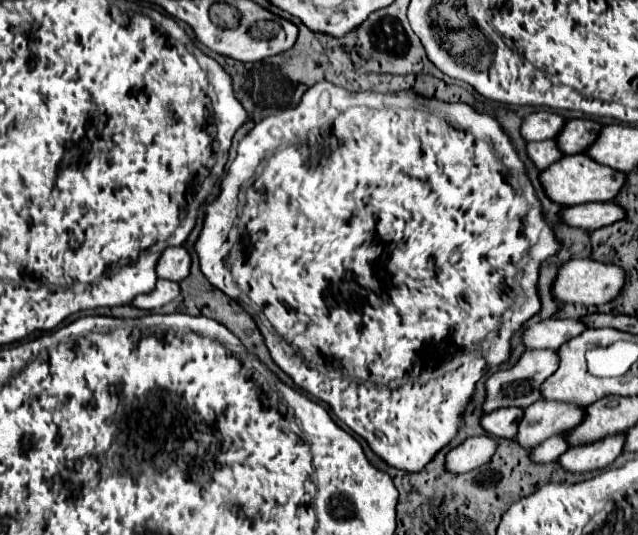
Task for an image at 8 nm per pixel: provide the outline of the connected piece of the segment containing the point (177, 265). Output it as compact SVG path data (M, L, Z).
M169 247L157 265L157 275L169 281L183 281L191 271L191 255L185 247Z

